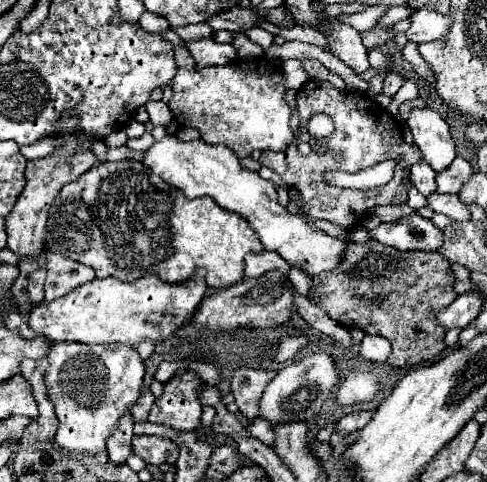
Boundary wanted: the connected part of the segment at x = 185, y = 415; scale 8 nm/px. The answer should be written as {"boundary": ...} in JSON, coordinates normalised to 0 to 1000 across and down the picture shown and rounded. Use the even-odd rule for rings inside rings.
{"boundary":[[[384,768],[380,776],[351,784],[339,797],[335,822],[318,830],[306,855],[306,876],[339,880],[351,888],[388,888],[388,892],[405,888],[413,871],[413,834],[409,834],[413,801],[417,788],[396,768]]]}

